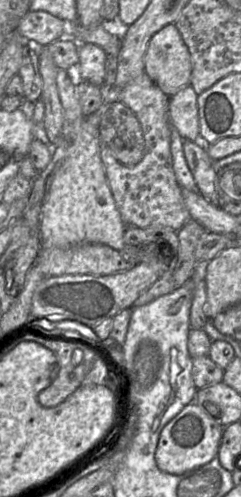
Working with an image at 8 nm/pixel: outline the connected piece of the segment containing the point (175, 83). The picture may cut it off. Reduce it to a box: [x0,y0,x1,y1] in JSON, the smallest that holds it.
[144,23,191,97]

